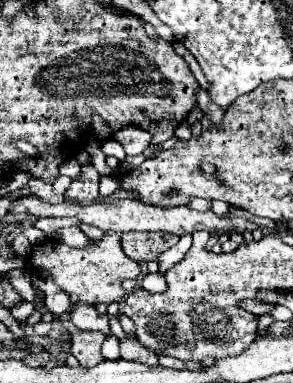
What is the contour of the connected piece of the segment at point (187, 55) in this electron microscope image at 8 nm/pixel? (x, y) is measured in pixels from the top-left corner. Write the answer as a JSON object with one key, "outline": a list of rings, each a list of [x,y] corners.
{"outline":[[[182,45],[180,46],[181,47],[179,49],[179,53],[182,56],[182,58],[188,63],[195,79],[198,81],[198,83],[200,83],[200,85],[202,85],[202,89],[208,89],[208,83],[204,81],[204,75],[202,75],[200,65],[189,51],[182,47]]]}

